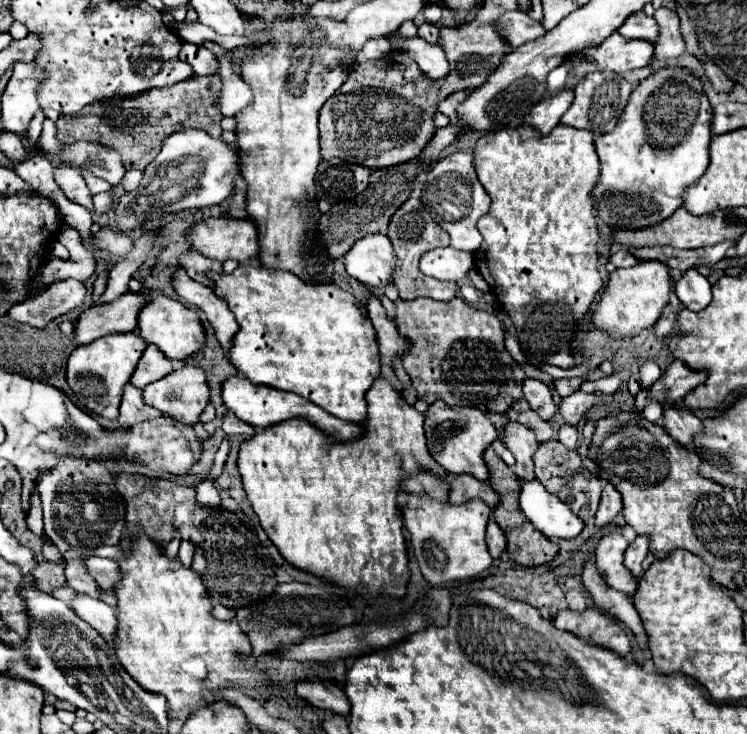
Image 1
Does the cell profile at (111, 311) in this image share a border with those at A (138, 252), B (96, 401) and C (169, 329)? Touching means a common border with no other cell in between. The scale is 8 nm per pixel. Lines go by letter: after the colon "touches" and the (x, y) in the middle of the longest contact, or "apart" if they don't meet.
A: touches (113, 299)
B: touches (105, 336)
C: touches (137, 315)

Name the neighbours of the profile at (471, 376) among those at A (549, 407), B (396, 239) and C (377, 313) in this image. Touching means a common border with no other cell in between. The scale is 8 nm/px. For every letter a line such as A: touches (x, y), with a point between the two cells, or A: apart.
A: touches (521, 388)
B: touches (428, 297)
C: touches (401, 336)

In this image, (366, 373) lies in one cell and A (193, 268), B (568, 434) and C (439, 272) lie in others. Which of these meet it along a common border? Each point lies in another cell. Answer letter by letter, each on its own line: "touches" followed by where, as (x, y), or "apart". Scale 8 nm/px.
A: touches (208, 276)
B: apart
C: apart

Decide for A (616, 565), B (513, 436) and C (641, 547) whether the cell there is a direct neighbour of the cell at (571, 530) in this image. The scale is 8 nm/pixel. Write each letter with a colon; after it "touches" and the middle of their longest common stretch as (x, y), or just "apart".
A: apart
B: touches (525, 478)
C: apart

